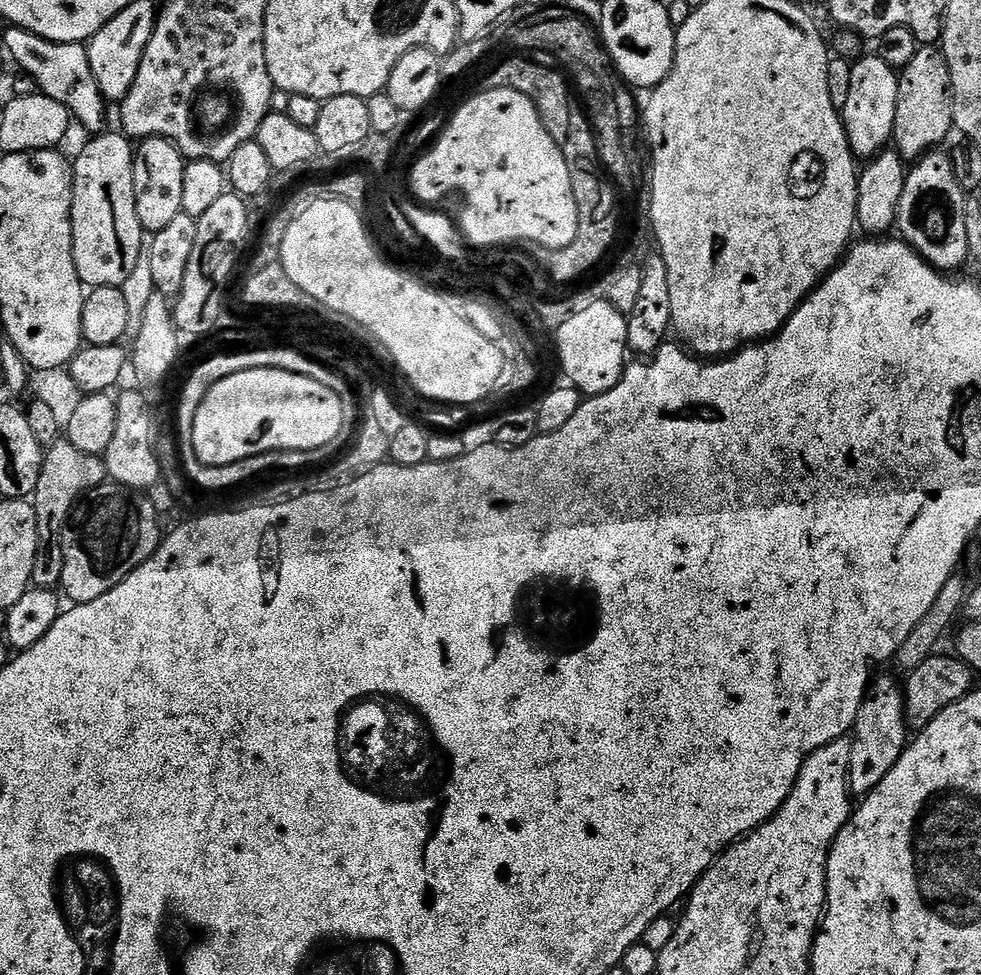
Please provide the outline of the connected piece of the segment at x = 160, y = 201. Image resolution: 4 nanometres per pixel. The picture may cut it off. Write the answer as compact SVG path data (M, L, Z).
M155 136L139 141L134 152L134 202L138 210L138 222L145 233L155 234L184 211L182 206L182 174L185 166L184 155L170 140Z

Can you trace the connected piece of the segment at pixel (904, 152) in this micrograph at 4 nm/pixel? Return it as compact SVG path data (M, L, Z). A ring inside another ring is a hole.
M922 46L914 59L899 73L898 110L894 110L891 143L905 161L915 162L921 156L939 149L948 135L953 135L952 79L943 51L936 46Z

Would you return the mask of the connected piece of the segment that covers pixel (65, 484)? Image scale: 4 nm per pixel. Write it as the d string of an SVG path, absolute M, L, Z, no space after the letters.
M66 438L58 439L45 451L44 465L38 478L36 495L30 500L32 507L36 509L36 525L38 526L38 542L40 543L40 549L34 562L34 574L32 575L32 584L35 587L55 589L59 585L62 578L62 538L60 534L64 531L64 526L68 523L81 497L91 492L92 489L101 487L105 480L103 459L94 454L86 454L86 450L78 450L78 446L74 446Z

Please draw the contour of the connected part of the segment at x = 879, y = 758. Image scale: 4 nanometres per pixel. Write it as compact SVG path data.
M879 676L875 677L874 683L869 687L850 733L852 749L848 791L856 798L863 798L875 790L878 782L882 782L882 778L886 778L886 774L894 770L894 762L902 758L910 743L910 732L904 718L904 689L901 681Z

